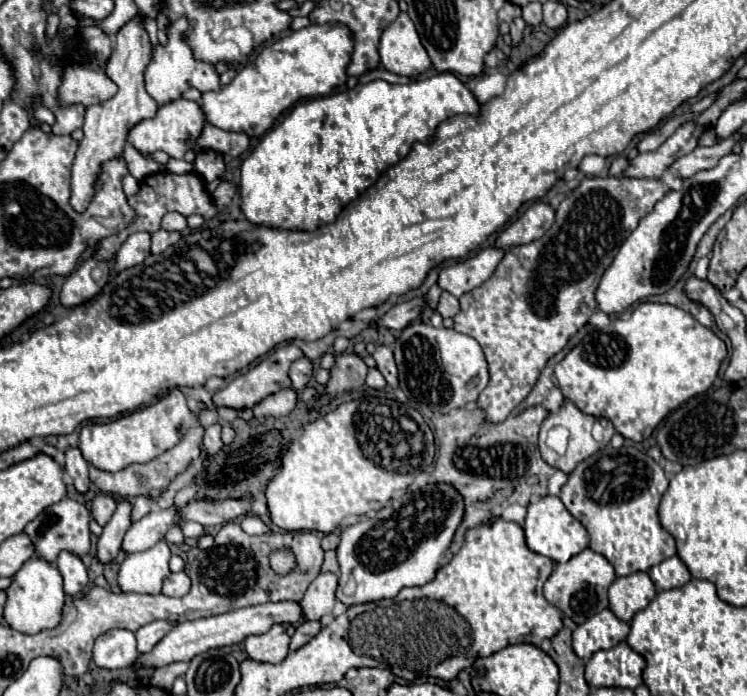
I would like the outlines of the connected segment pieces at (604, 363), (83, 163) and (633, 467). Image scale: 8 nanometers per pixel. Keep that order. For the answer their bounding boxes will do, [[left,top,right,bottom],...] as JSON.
[[555,303,727,443],[71,17,159,211],[561,447,675,575]]

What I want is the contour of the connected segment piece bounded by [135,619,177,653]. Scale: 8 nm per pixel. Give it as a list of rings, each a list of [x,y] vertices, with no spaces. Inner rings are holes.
[[[157,619],[157,621],[151,621],[145,627],[141,627],[135,633],[135,637],[137,637],[137,651],[139,653],[151,651],[159,643],[159,639],[163,639],[163,635],[167,635],[175,625],[177,625],[177,621]]]

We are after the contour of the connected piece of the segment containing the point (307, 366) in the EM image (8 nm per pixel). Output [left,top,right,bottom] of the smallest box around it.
[289,357,313,391]

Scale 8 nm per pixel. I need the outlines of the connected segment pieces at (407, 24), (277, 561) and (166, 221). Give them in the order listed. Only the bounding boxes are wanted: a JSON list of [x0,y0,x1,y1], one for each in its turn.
[[377,13,431,77],[269,547,297,575],[161,213,187,233]]

